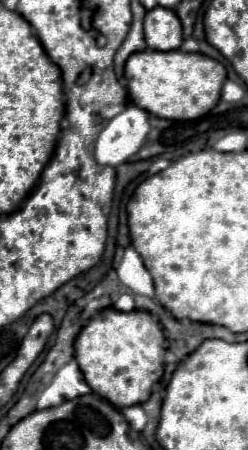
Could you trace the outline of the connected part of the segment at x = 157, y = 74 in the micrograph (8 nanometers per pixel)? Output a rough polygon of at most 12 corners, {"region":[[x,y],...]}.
{"region":[[199,52],[127,58],[135,106],[197,120],[219,102],[227,72]]}

